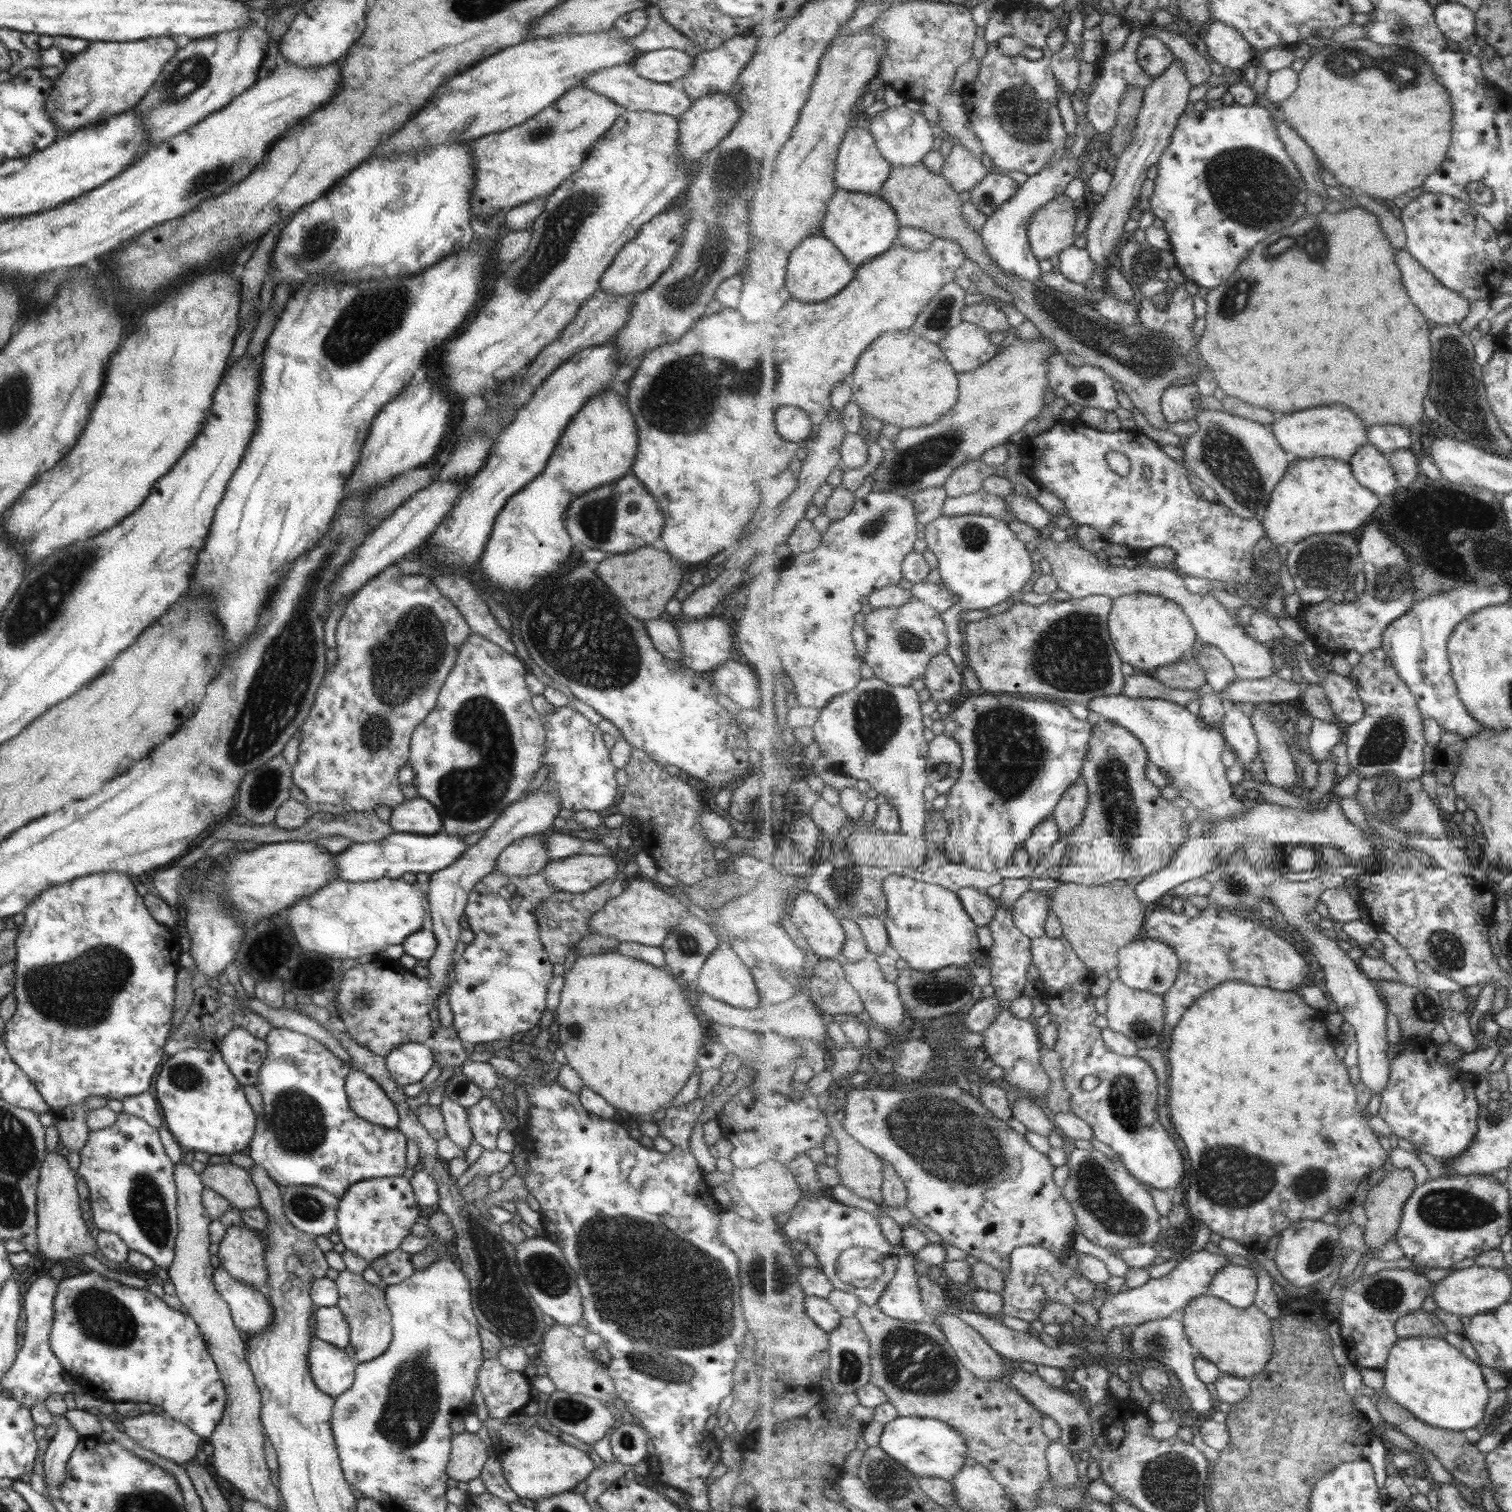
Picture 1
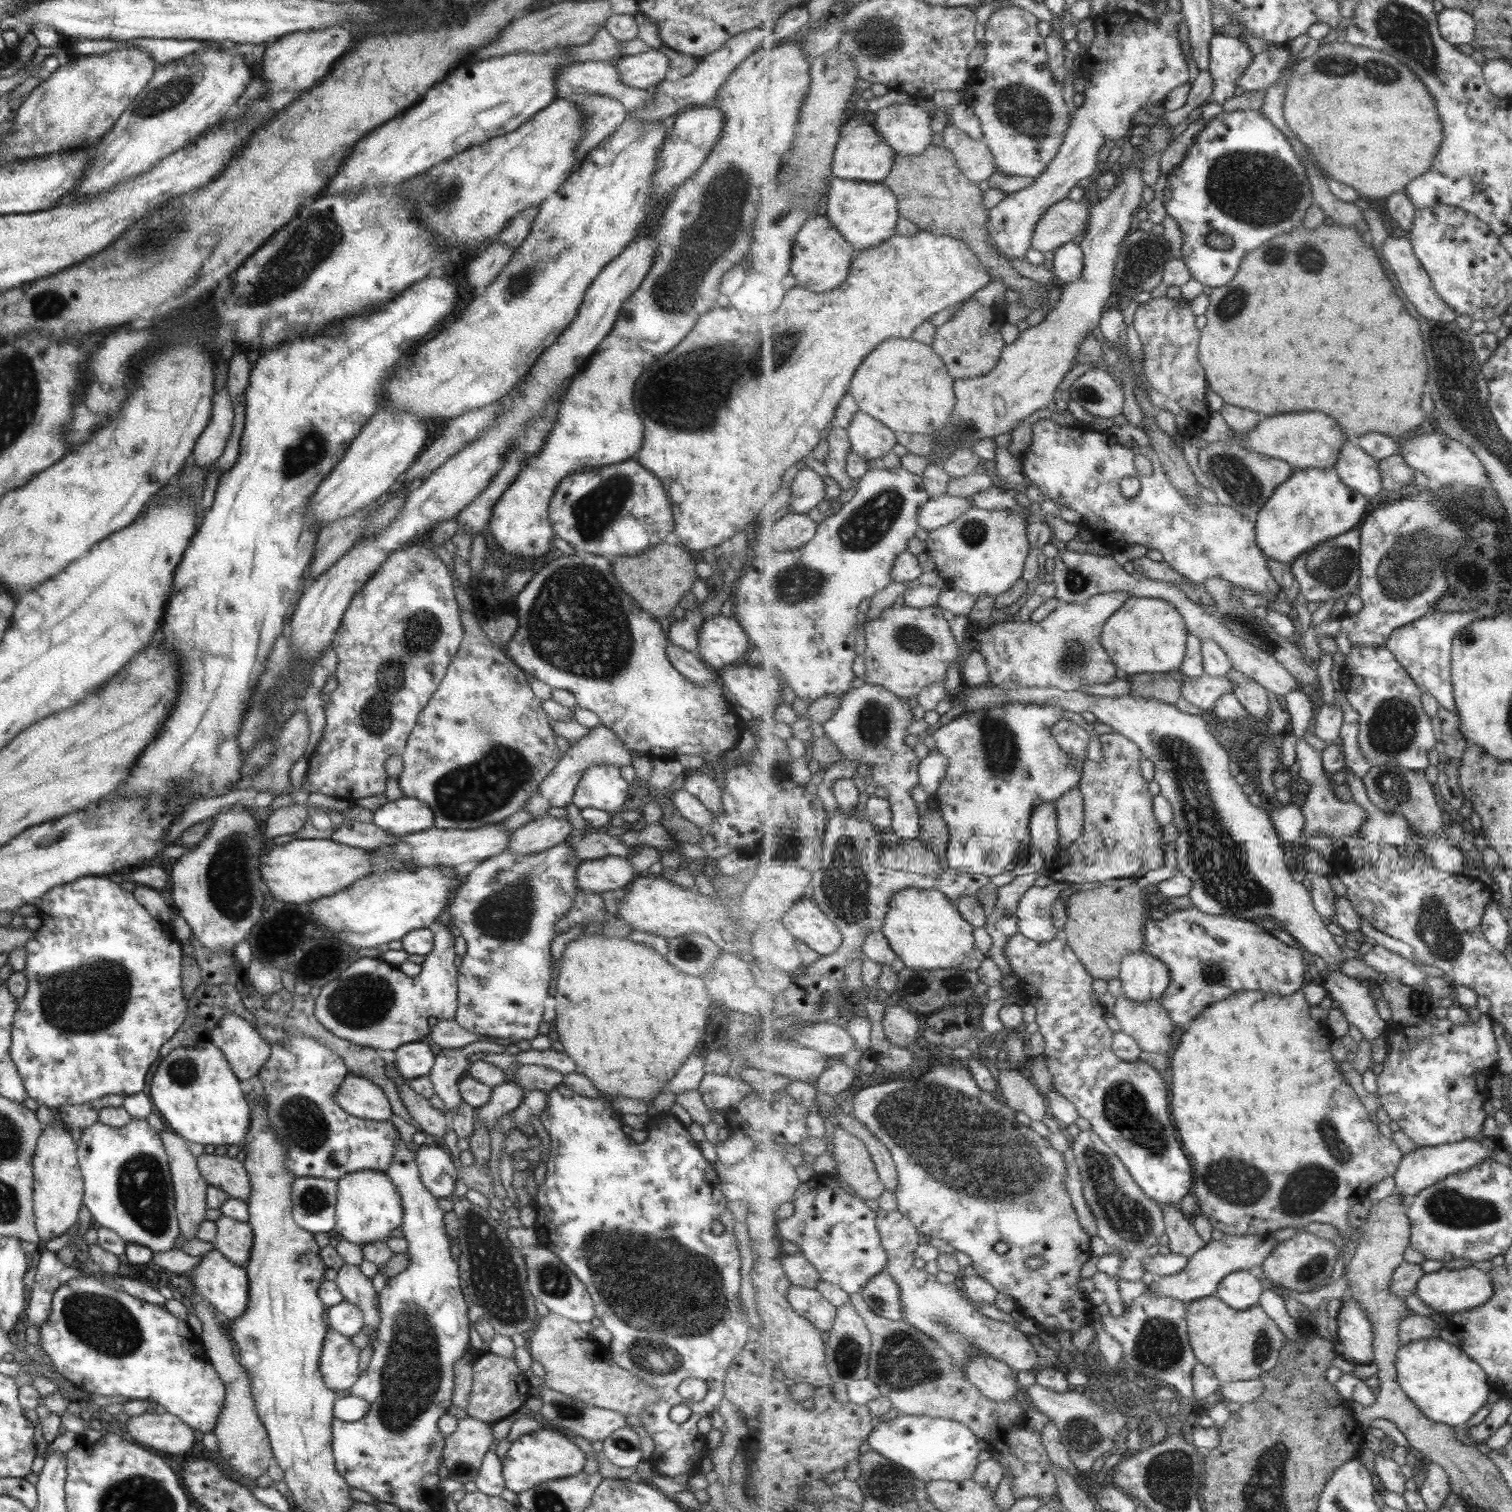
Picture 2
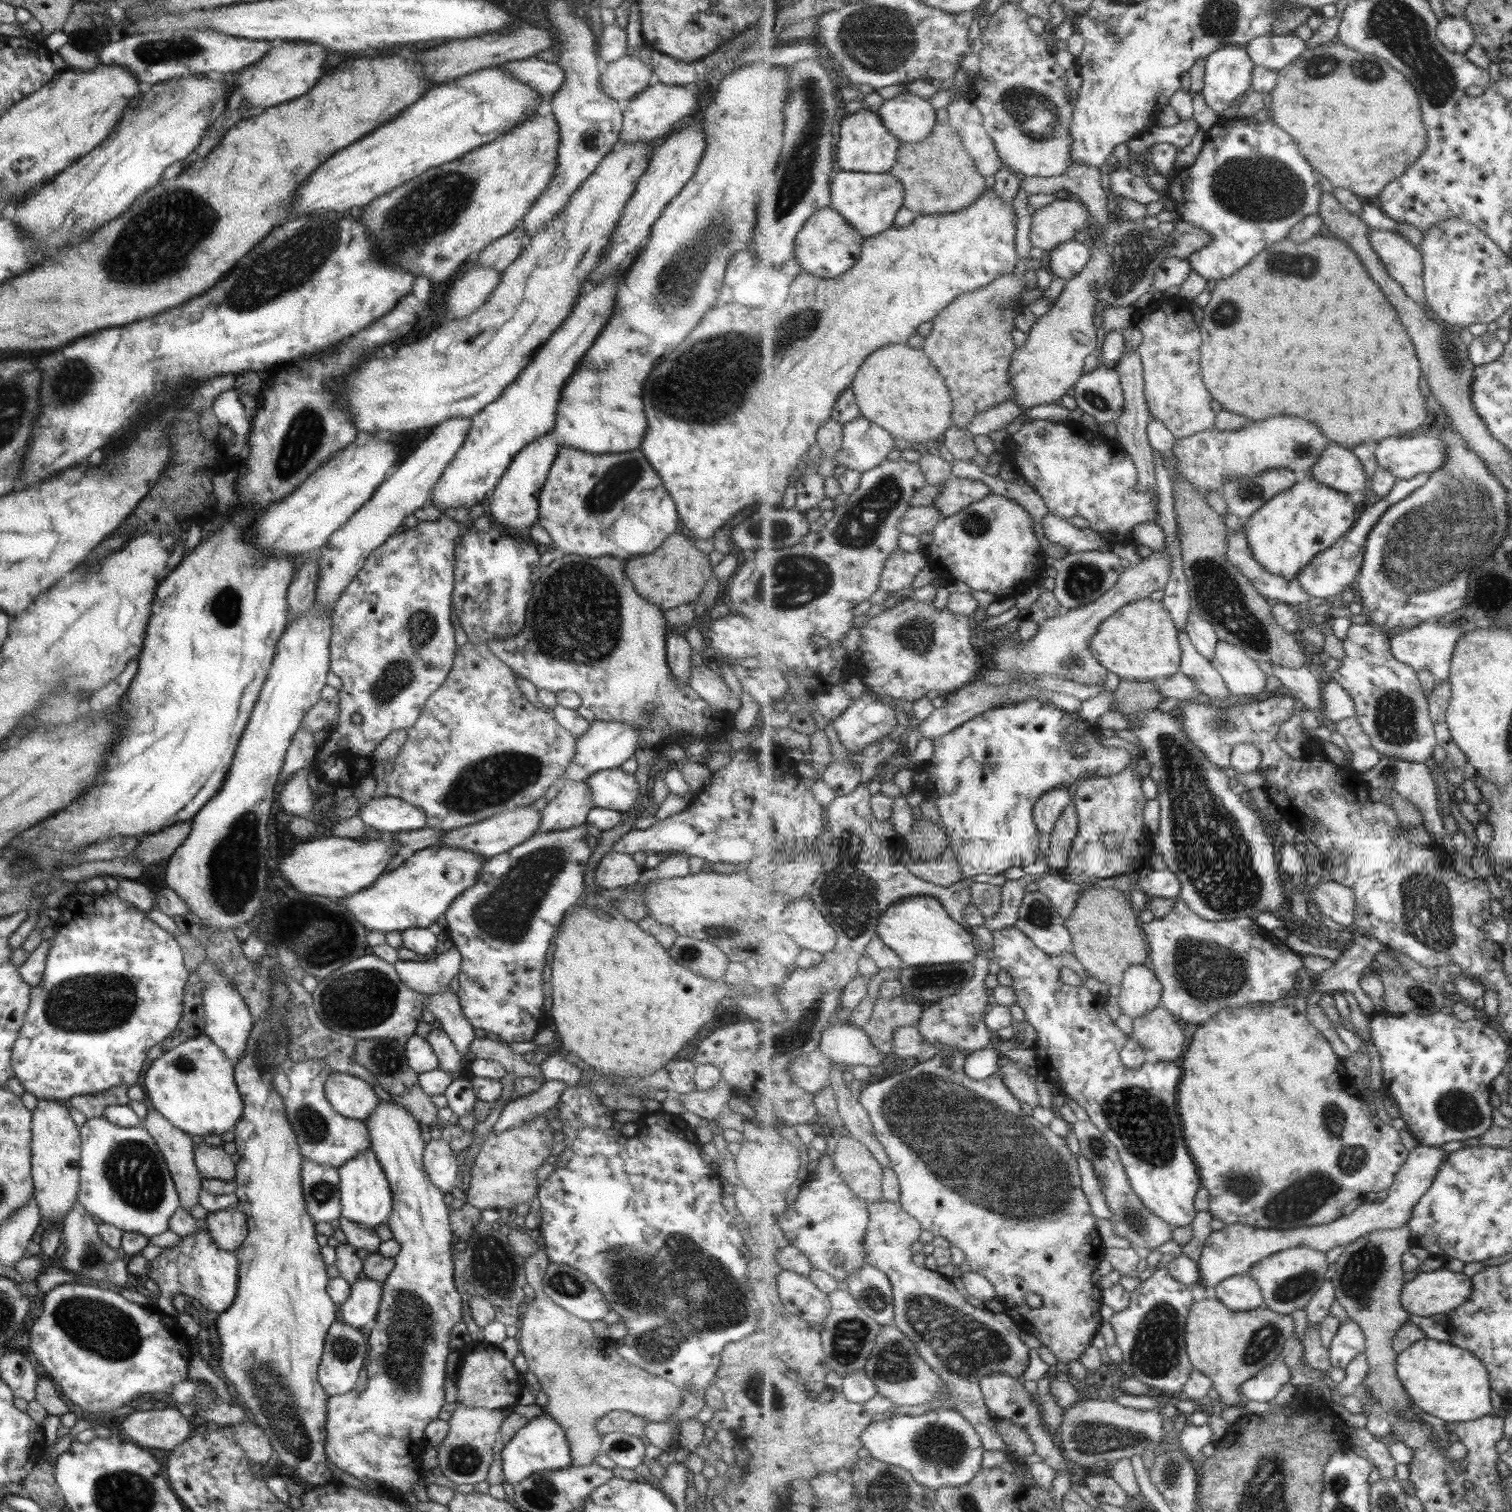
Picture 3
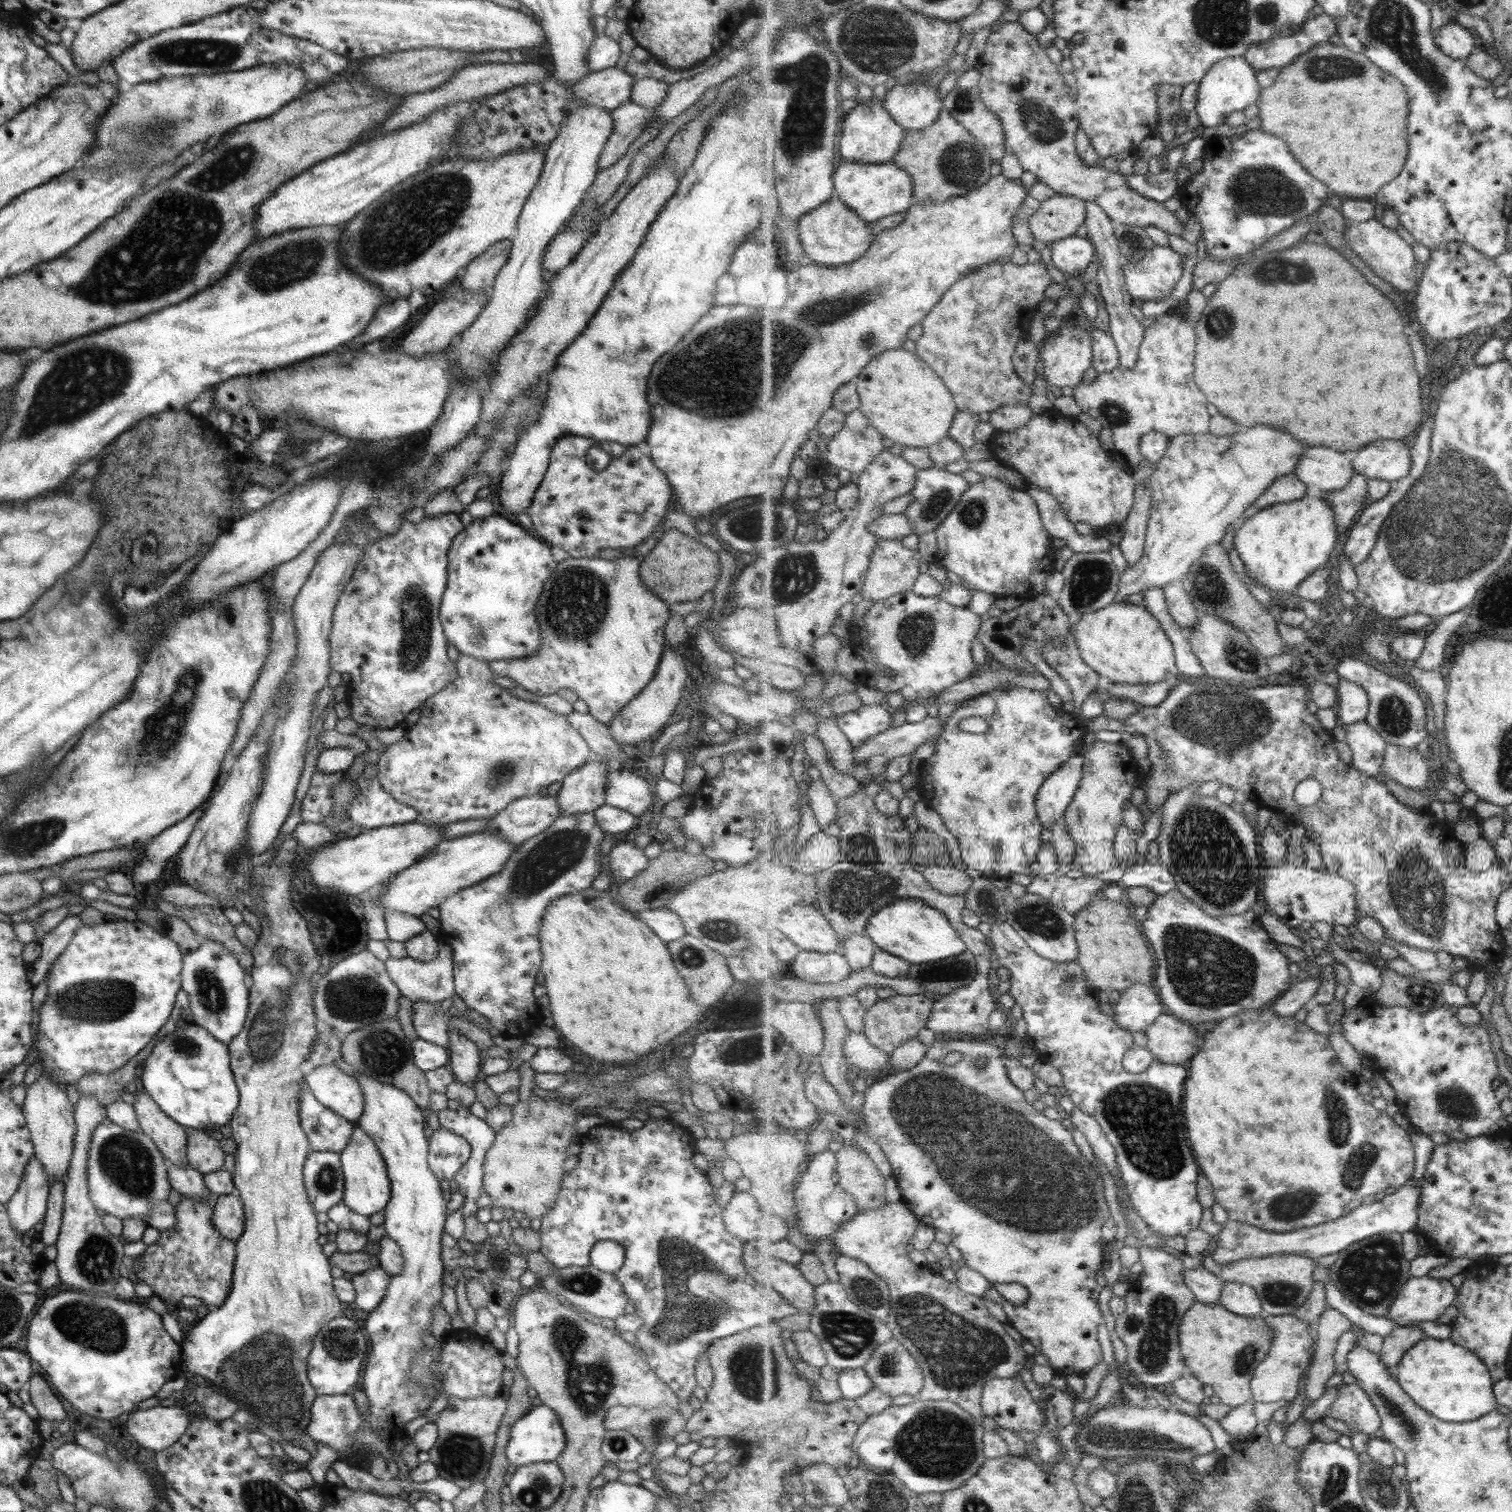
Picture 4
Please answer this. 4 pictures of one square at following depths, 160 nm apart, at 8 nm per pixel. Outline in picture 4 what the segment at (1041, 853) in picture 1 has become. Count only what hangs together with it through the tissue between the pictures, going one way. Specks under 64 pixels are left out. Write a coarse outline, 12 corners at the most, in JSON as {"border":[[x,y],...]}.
{"border":[[1077,754],[1044,782],[1036,809],[1045,828],[1065,821],[1083,777]]}

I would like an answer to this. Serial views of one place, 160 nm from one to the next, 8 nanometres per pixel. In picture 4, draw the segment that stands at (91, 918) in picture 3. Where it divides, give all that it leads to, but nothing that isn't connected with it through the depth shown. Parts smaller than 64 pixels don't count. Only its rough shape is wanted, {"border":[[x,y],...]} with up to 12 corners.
{"border":[[82,924],[47,971],[37,1062],[123,1066],[171,1012],[182,954]]}

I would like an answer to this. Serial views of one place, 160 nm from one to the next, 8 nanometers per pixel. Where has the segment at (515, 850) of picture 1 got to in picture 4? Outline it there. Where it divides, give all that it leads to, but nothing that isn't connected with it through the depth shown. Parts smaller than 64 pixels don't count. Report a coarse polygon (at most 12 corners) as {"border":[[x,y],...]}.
{"border":[[590,761],[566,774],[560,815],[589,812],[605,800],[607,770]]}

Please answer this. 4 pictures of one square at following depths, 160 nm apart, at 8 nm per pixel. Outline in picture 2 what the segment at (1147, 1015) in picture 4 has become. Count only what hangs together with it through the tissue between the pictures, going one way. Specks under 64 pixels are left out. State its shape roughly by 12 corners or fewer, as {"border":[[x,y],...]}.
{"border":[[1142,950],[1124,957],[1127,998],[1161,1000],[1171,973]]}

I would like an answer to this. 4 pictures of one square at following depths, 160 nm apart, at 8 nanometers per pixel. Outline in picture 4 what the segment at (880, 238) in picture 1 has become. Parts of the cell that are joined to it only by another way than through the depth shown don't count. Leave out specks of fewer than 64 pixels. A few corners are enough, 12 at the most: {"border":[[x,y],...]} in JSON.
{"border":[[842,162],[839,200],[868,224],[908,211],[912,176],[889,164]]}

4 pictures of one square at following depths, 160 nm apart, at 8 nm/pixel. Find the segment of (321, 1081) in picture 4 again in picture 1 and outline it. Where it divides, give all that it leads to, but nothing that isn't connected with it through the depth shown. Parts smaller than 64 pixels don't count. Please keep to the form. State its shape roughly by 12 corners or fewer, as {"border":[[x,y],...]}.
{"border":[[350,1069],[349,1109],[377,1127],[396,1128],[398,1115],[381,1087]]}

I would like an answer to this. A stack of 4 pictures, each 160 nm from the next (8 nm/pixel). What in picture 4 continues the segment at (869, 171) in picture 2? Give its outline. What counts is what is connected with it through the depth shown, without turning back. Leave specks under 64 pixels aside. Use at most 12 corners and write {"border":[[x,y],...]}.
{"border":[[854,101],[842,121],[841,158],[894,163],[904,126],[883,103]]}

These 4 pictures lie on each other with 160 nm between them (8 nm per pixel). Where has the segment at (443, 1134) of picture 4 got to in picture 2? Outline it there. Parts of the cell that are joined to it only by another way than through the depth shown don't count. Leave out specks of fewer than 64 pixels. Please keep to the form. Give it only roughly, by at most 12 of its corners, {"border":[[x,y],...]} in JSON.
{"border":[[421,1145],[419,1180],[434,1197],[452,1198],[456,1177],[450,1152]]}

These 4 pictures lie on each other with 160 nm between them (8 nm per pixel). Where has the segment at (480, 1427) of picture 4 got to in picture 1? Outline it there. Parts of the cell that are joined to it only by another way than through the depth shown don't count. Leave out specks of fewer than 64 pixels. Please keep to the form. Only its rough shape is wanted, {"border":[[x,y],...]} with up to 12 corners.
{"border":[[475,1433],[452,1435],[446,1475],[457,1482],[480,1476],[487,1457]]}

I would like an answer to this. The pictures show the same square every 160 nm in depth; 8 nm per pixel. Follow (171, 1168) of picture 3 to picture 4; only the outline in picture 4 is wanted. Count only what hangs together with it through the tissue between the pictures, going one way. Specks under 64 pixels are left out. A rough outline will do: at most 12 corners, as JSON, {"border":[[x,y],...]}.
{"border":[[144,1090],[132,1108],[142,1134],[165,1162],[187,1164],[185,1128]]}

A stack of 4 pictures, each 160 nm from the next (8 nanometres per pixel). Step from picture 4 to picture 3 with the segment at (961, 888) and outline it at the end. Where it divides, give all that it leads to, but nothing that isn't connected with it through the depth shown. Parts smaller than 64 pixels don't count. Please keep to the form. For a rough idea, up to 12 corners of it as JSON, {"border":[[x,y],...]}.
{"border":[[915,861],[906,867],[915,876],[947,888],[961,882],[955,862]]}

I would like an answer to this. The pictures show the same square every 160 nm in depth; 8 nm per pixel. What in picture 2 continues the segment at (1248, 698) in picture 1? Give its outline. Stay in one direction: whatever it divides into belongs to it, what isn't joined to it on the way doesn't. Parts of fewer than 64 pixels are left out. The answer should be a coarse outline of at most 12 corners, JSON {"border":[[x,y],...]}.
{"border":[[1205,673],[1185,677],[1181,695],[1212,713],[1221,696],[1234,692],[1231,679]]}

